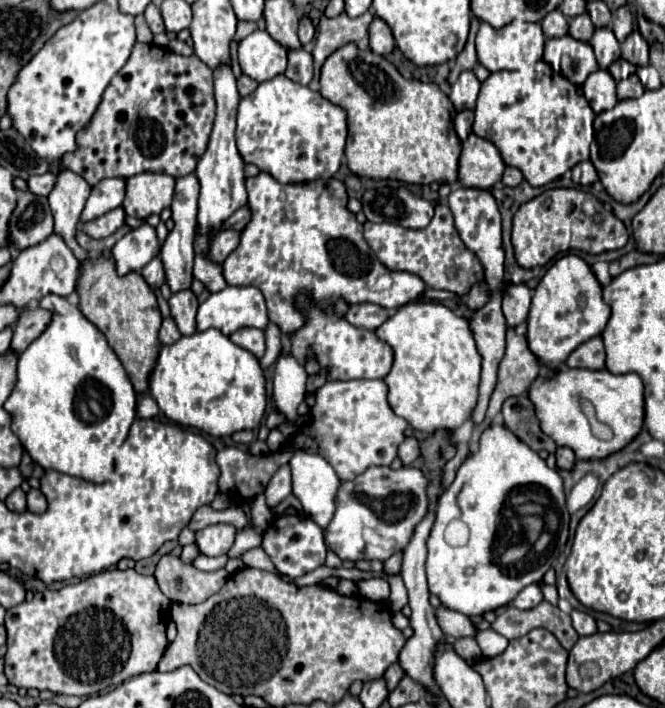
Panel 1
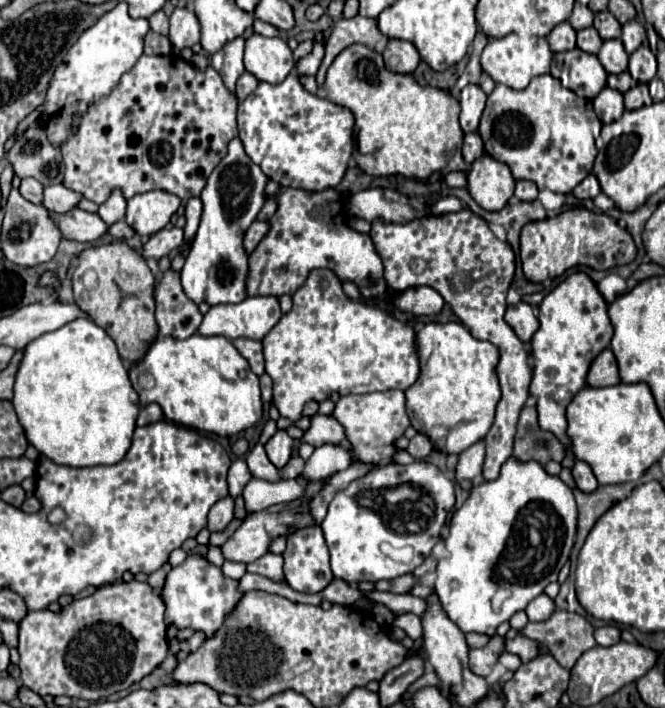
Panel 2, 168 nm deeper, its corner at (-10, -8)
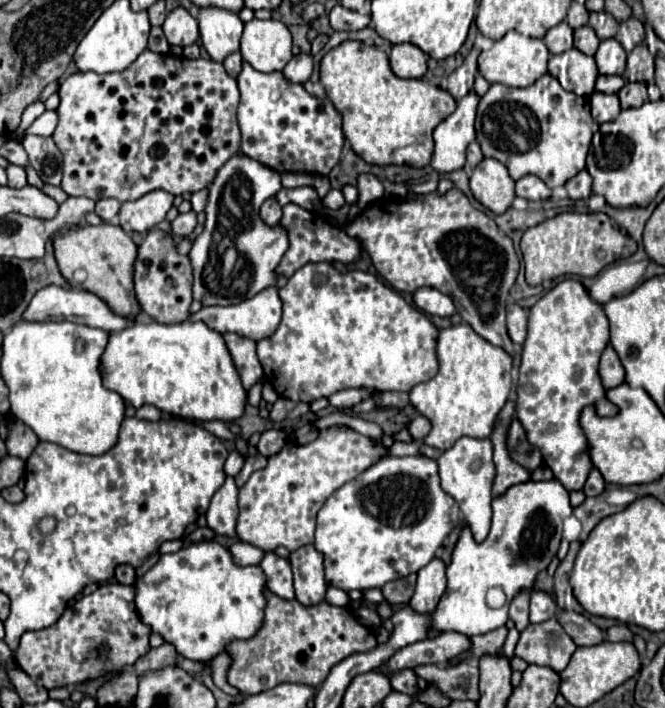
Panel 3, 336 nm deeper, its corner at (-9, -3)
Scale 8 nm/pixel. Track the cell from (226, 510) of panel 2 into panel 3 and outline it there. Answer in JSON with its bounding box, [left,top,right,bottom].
[207,477,239,539]

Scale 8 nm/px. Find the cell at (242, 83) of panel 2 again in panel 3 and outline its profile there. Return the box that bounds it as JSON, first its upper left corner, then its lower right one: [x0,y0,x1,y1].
[223,51,241,77]

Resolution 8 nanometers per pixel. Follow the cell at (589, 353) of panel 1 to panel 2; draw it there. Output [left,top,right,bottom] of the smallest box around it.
[586,348,620,386]

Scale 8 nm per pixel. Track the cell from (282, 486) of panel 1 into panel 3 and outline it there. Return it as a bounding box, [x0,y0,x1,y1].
[257,263,439,404]

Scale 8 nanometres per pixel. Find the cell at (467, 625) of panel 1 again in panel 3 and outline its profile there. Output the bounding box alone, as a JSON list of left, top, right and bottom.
[515,619,577,671]

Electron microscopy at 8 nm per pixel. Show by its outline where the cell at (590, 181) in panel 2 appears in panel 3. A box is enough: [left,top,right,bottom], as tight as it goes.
[565,169,591,201]

